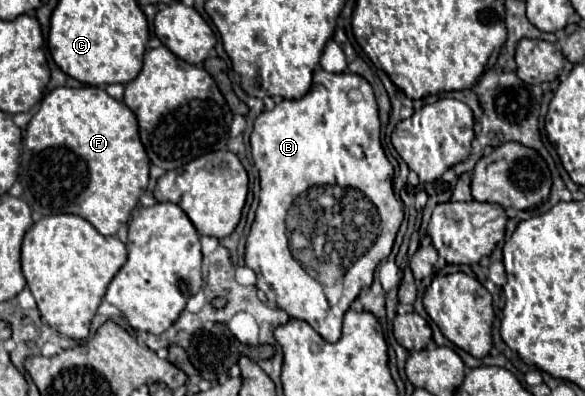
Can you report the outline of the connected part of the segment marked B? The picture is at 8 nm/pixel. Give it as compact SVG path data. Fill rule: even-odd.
M317 68L313 86L305 96L281 100L273 110L263 110L257 116L251 132L251 152L261 178L261 194L247 236L245 264L257 274L257 288L265 292L269 302L275 302L291 318L309 322L327 342L337 342L343 314L359 296L361 288L371 286L375 268L389 256L403 222L403 208L393 194L395 170L381 148L381 124L371 84L359 74L331 74ZM339 280L345 282L343 298L331 308L323 296L323 286L333 286Z

